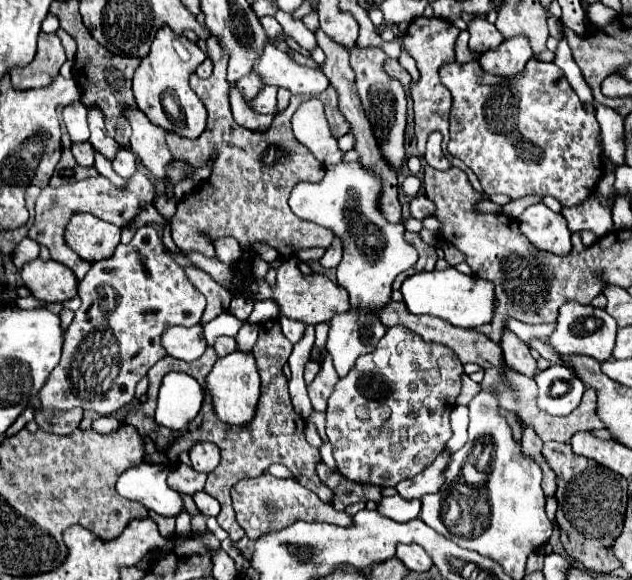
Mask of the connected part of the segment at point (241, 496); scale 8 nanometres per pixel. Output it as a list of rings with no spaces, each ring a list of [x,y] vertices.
[[[268,473],[256,479],[242,479],[232,487],[232,507],[236,511],[238,525],[246,531],[250,541],[256,541],[258,535],[266,533],[268,529],[282,529],[294,521],[312,521],[312,523],[332,523],[340,527],[350,527],[352,517],[344,511],[332,509],[332,505],[320,501],[316,493],[302,487],[294,479],[278,479]]]

